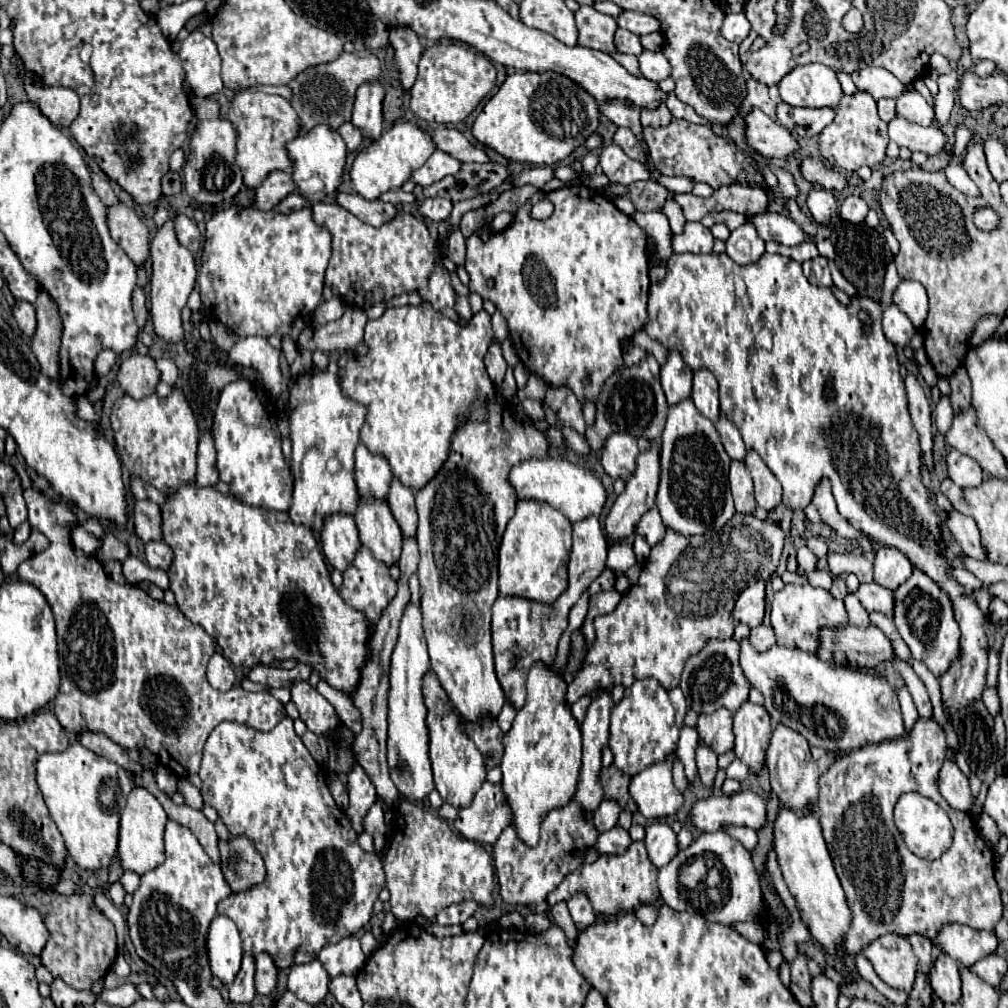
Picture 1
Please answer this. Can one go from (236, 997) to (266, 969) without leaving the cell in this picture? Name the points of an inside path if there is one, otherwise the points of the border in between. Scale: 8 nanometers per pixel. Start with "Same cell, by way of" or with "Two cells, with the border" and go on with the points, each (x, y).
Two cells, with the border (255, 956), (256, 973), (254, 982), (257, 994)

